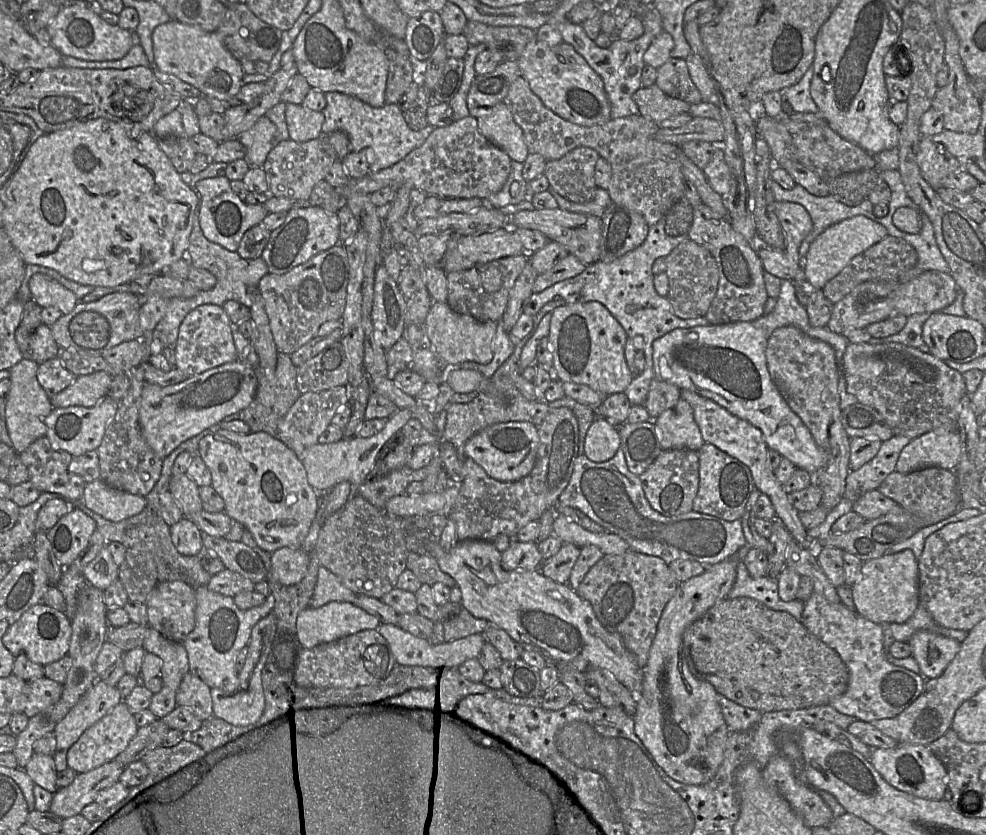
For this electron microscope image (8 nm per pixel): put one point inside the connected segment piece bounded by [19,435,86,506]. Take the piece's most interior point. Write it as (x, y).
(48, 469)

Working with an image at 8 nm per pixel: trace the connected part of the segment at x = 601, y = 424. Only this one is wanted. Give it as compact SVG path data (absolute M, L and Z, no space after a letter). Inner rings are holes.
M597 417L585 437L585 455L593 462L611 459L620 448L619 428L605 417Z

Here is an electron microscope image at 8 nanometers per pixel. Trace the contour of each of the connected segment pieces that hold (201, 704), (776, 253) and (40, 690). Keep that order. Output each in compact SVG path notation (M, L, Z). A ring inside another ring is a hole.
M188 672L176 693L176 704L190 709L200 720L205 721L213 716L210 689L197 675Z
M756 246L756 248L764 271L781 280L791 280L797 286L806 285L801 259L800 263L796 263L786 256L784 250L776 250L768 246Z
M42 677L26 681L29 687L29 699L23 713L31 718L57 703L63 691L63 684Z

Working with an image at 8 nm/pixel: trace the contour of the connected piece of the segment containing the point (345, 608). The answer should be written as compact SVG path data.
M331 601L319 608L300 611L296 638L302 648L309 649L362 630L377 629L380 624L377 617L354 603Z

